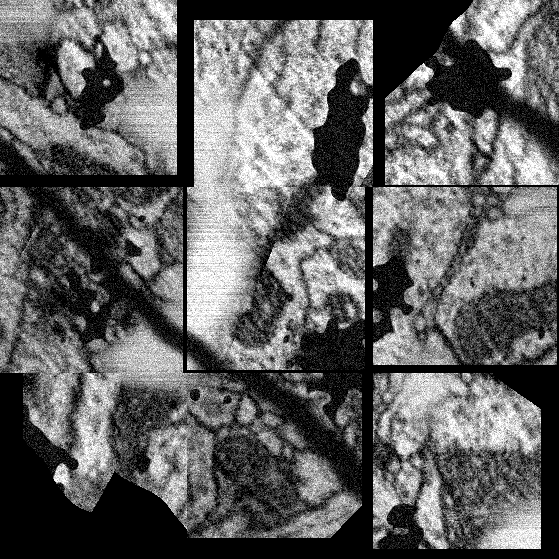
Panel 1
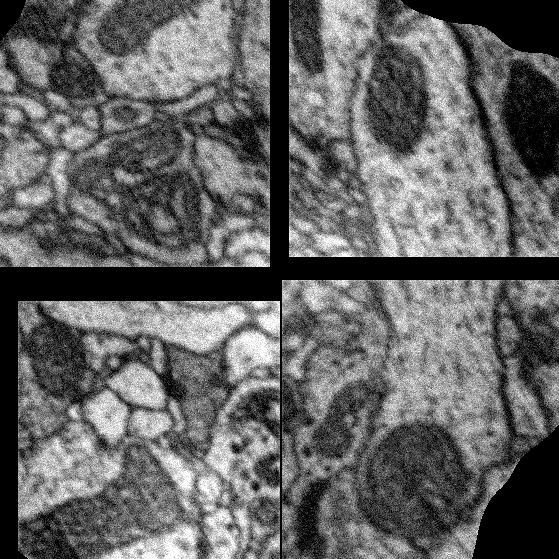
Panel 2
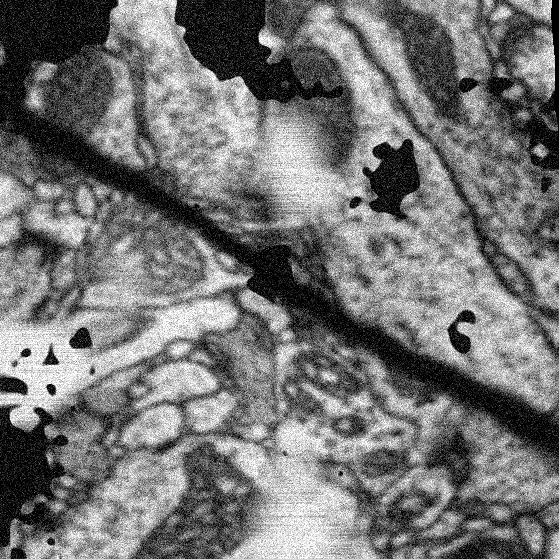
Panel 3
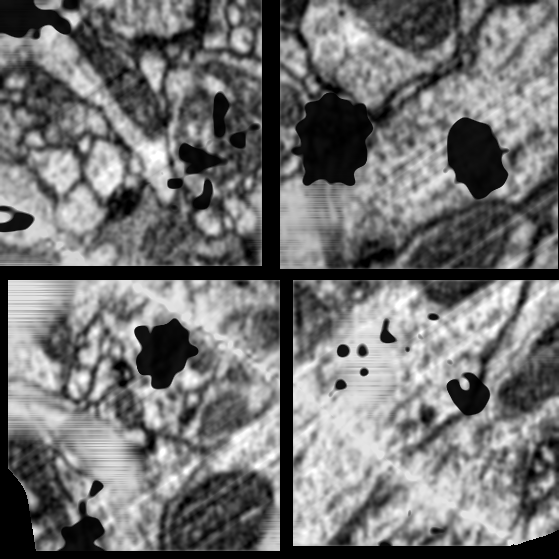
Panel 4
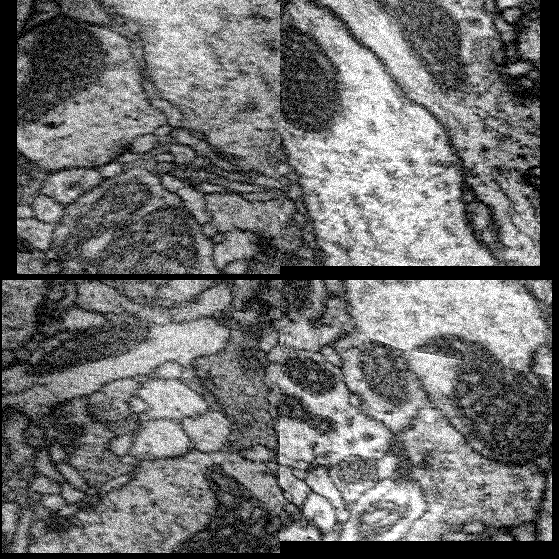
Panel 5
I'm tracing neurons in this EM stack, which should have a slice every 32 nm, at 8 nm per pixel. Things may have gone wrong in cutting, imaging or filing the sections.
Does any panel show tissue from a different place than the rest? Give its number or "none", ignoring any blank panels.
none

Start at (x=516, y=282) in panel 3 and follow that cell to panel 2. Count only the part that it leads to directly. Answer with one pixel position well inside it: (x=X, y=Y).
(x=509, y=334)

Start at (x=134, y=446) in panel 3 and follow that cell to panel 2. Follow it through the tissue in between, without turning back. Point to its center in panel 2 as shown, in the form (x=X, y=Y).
(x=105, y=412)

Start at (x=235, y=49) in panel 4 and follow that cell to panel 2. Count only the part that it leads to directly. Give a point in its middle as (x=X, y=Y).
(x=89, y=117)

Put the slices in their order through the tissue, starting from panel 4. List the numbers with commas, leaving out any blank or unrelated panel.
4, 5, 3, 1, 2

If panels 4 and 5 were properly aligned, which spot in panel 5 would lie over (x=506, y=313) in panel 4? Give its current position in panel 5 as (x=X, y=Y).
(x=373, y=70)

